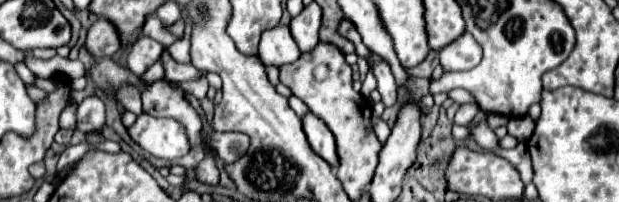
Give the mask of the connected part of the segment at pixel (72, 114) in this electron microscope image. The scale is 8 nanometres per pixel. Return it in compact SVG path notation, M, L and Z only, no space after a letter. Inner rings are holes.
M73 102L70 106L67 106L64 111L62 111L59 118L59 126L63 129L76 130L77 111L78 104Z

